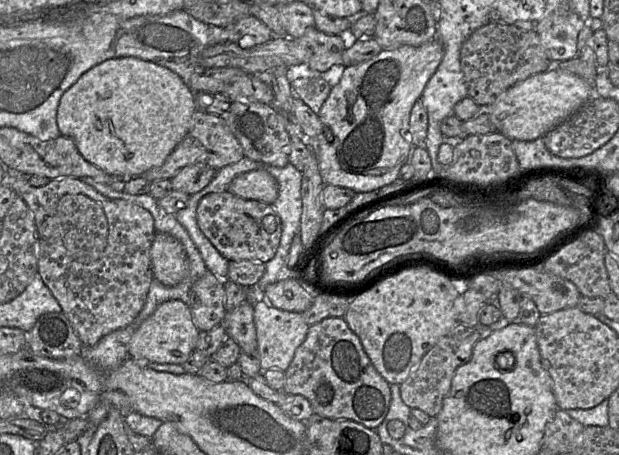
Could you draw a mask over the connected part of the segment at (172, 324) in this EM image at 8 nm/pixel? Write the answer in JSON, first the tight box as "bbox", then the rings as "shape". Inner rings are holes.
{"bbox":[127,300,199,364],"shape":[[[181,300],[165,301],[133,333],[127,351],[129,357],[145,363],[182,364],[196,349],[199,332],[187,304]]]}

